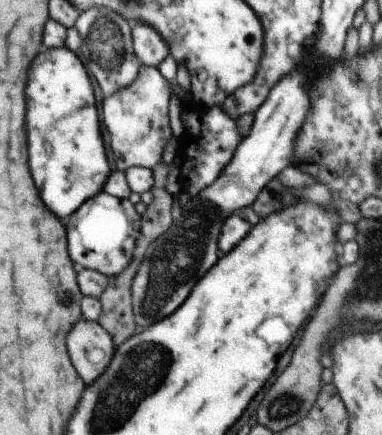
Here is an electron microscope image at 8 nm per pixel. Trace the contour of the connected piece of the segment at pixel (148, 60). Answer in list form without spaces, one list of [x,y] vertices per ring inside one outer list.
[[[135,25],[132,29],[134,53],[142,65],[158,68],[159,64],[169,54],[169,44],[154,28],[143,25]]]

